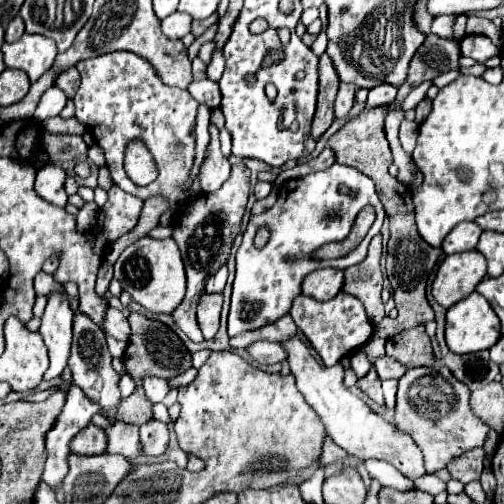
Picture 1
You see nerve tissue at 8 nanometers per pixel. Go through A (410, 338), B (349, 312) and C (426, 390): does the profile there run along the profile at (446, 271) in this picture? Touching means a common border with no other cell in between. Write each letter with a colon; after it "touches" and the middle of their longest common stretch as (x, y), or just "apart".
A: apart
B: apart
C: apart

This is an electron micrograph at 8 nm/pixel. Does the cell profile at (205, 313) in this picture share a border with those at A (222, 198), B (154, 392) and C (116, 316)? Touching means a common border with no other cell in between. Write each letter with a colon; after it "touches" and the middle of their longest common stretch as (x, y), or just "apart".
A: touches (196, 317)
B: apart
C: apart

